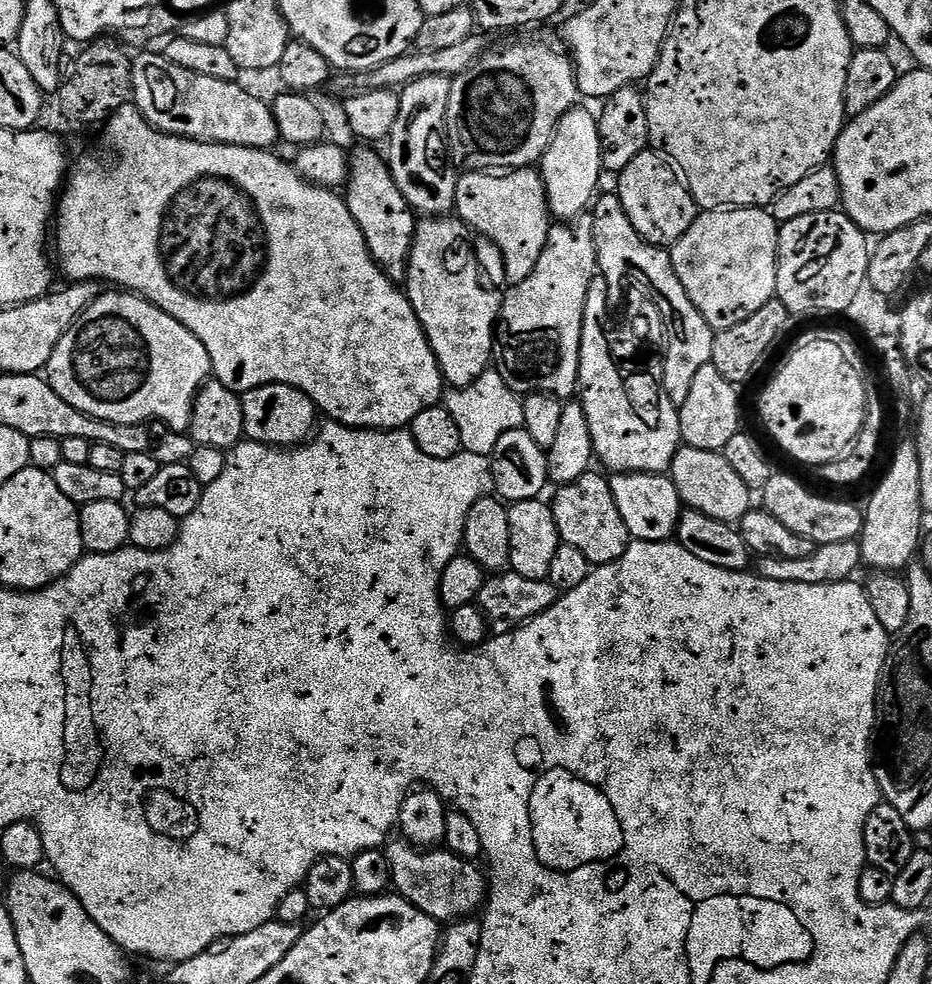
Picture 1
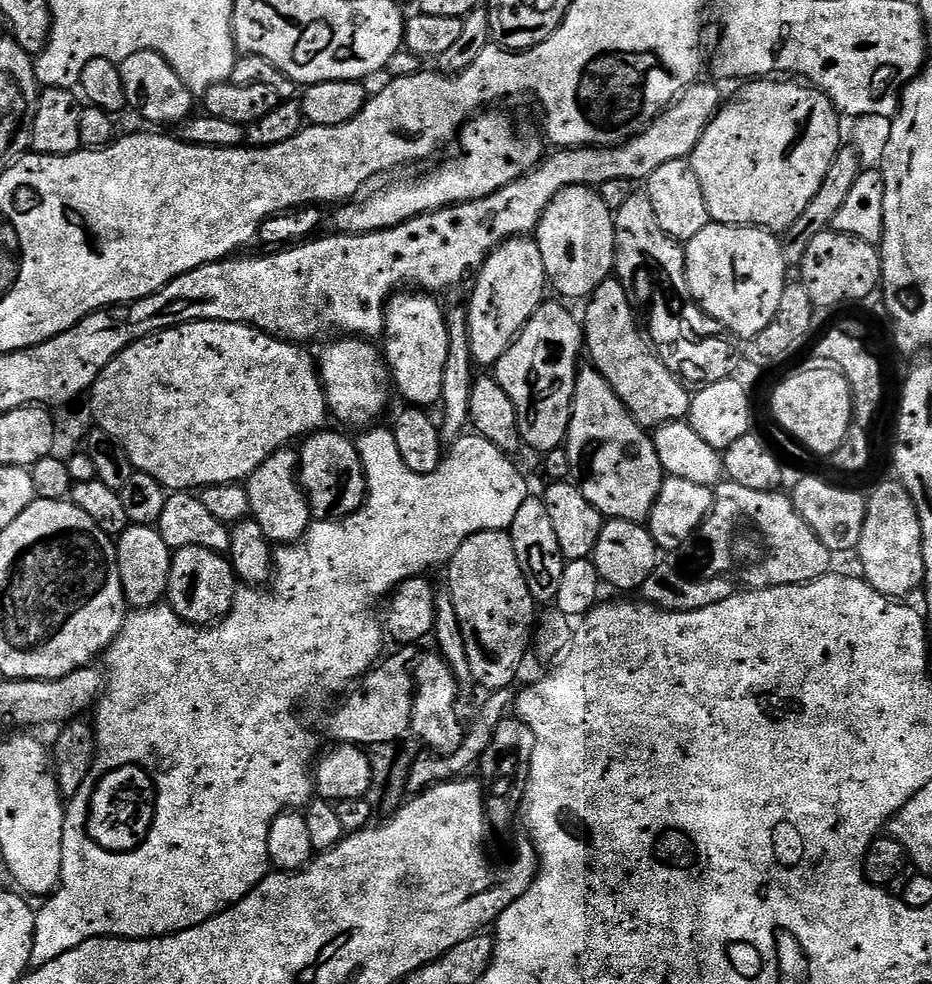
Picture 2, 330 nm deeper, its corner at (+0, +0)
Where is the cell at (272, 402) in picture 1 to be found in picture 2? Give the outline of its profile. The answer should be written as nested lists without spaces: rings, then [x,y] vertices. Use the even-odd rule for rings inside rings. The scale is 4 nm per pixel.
[[[328,431],[311,433],[298,448],[298,479],[316,520],[340,520],[356,512],[368,494],[368,477],[364,475],[359,447],[353,441],[351,444],[342,433]]]

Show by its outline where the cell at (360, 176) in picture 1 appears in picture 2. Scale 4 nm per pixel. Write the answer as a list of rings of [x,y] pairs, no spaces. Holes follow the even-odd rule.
[[[400,290],[388,301],[388,306],[384,309],[385,348],[382,348],[382,356],[386,361],[395,391],[397,388],[412,406],[429,406],[428,404],[432,403],[435,405],[442,394],[442,374],[446,370],[446,354],[450,350],[450,338],[445,309],[443,307],[440,309],[440,304],[436,300],[439,299],[427,292]]]

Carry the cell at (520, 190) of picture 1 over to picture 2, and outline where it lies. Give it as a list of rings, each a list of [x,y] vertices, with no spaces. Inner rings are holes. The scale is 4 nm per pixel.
[[[513,238],[495,248],[485,260],[475,277],[476,289],[472,292],[472,301],[466,304],[468,309],[468,333],[470,334],[470,350],[472,359],[477,365],[495,366],[506,354],[506,350],[515,342],[520,331],[530,322],[530,318],[545,303],[544,284],[549,283],[546,270],[542,266],[542,250],[538,250],[535,239]]]

